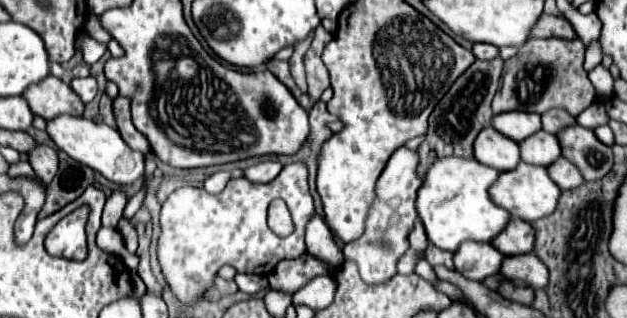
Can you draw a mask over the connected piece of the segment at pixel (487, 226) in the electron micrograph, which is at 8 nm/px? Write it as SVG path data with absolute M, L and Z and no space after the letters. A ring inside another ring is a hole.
M437 159L417 193L417 213L425 225L427 239L435 247L451 253L455 253L463 241L491 243L511 221L511 213L491 201L489 189L497 179L499 171L489 165L481 165L477 159Z

